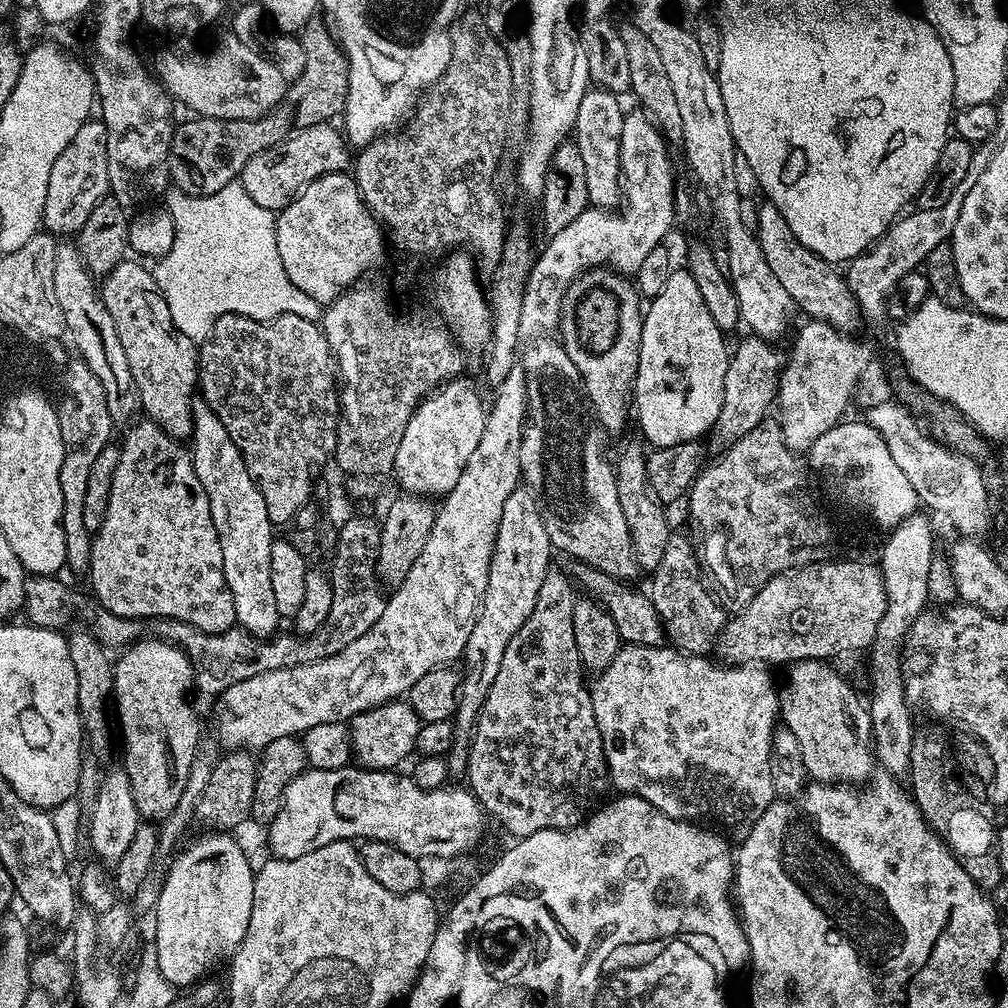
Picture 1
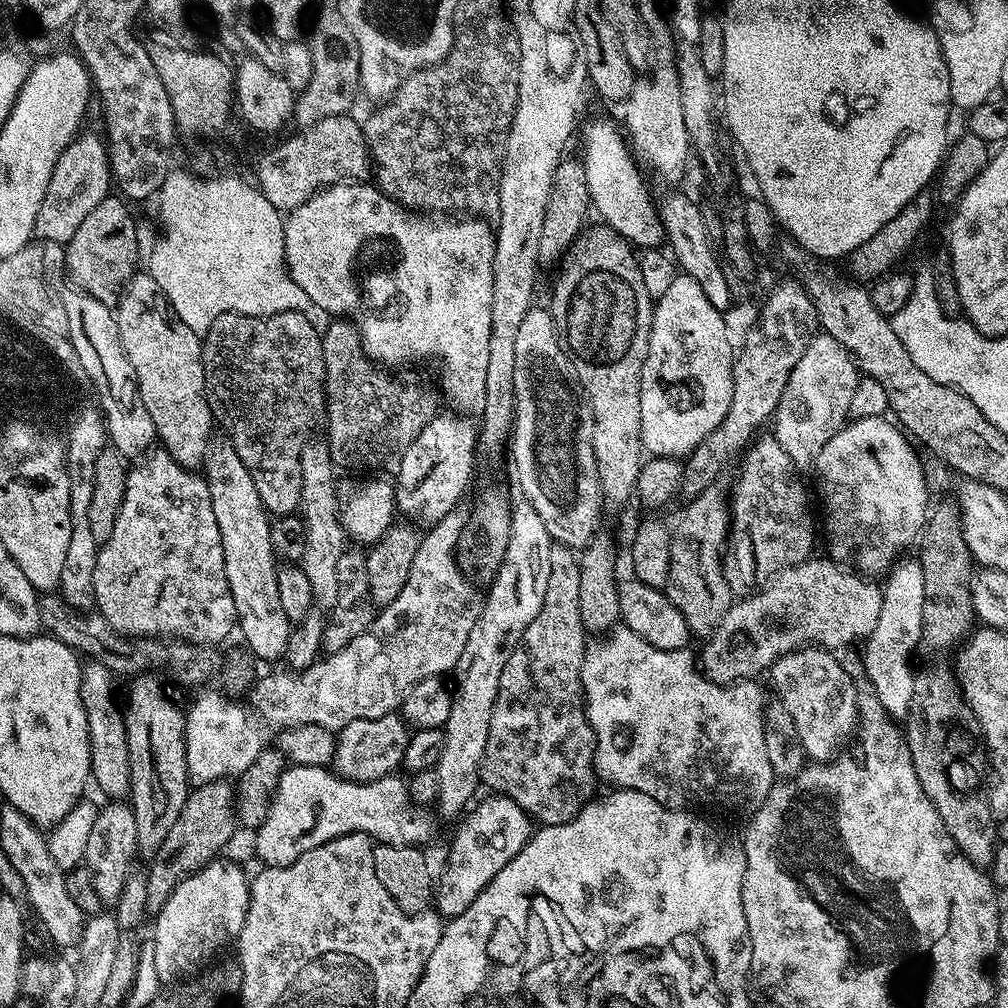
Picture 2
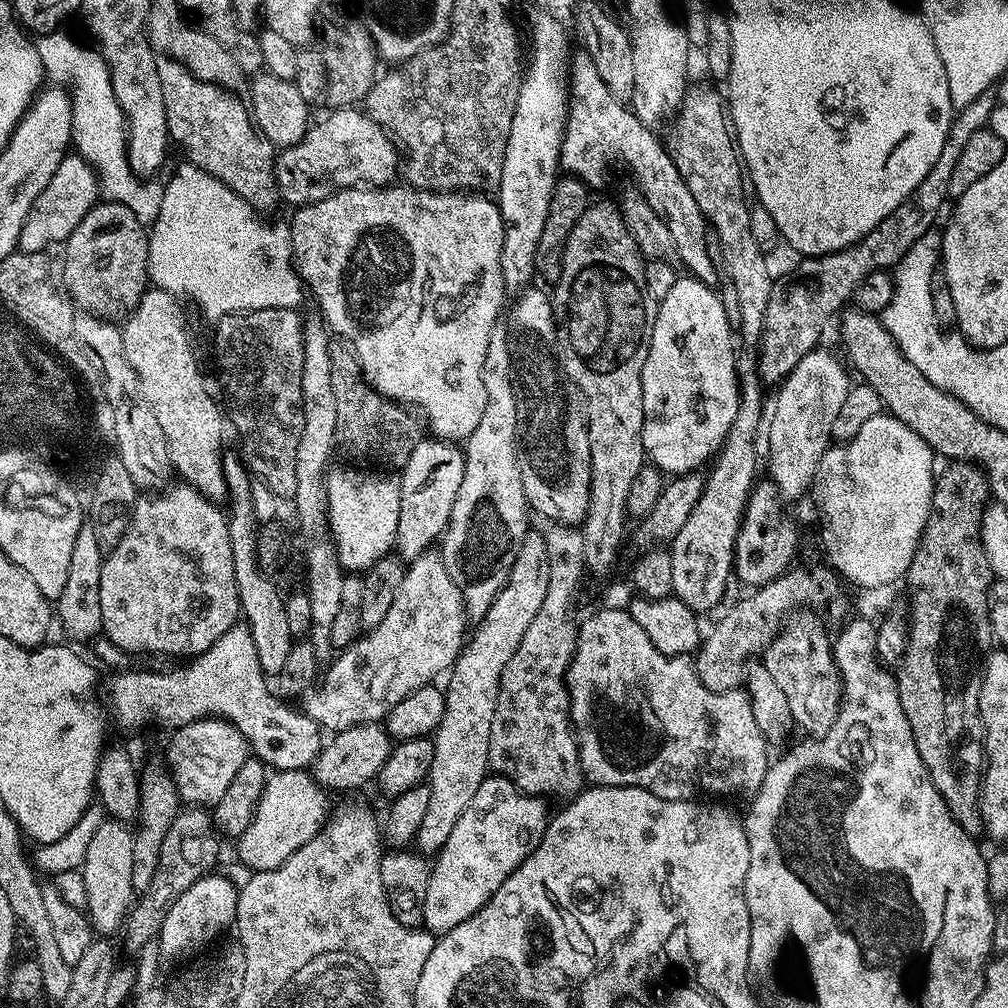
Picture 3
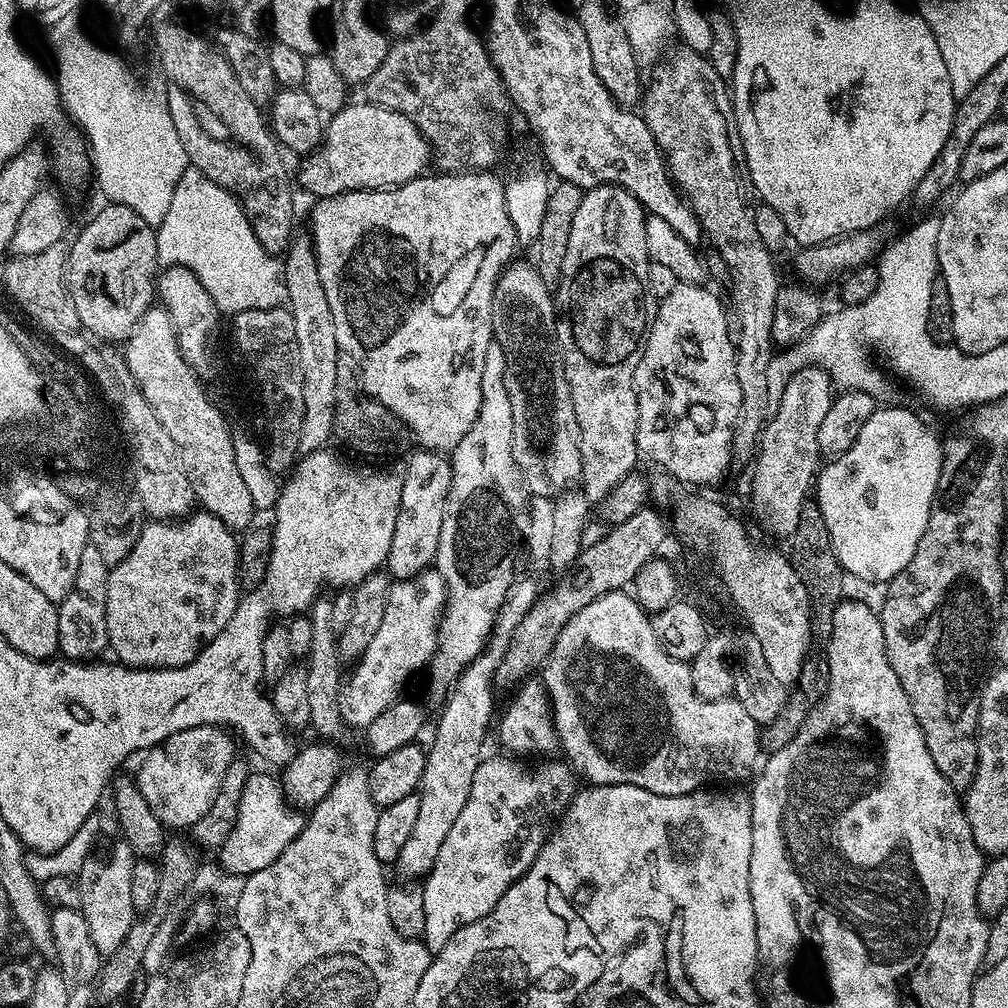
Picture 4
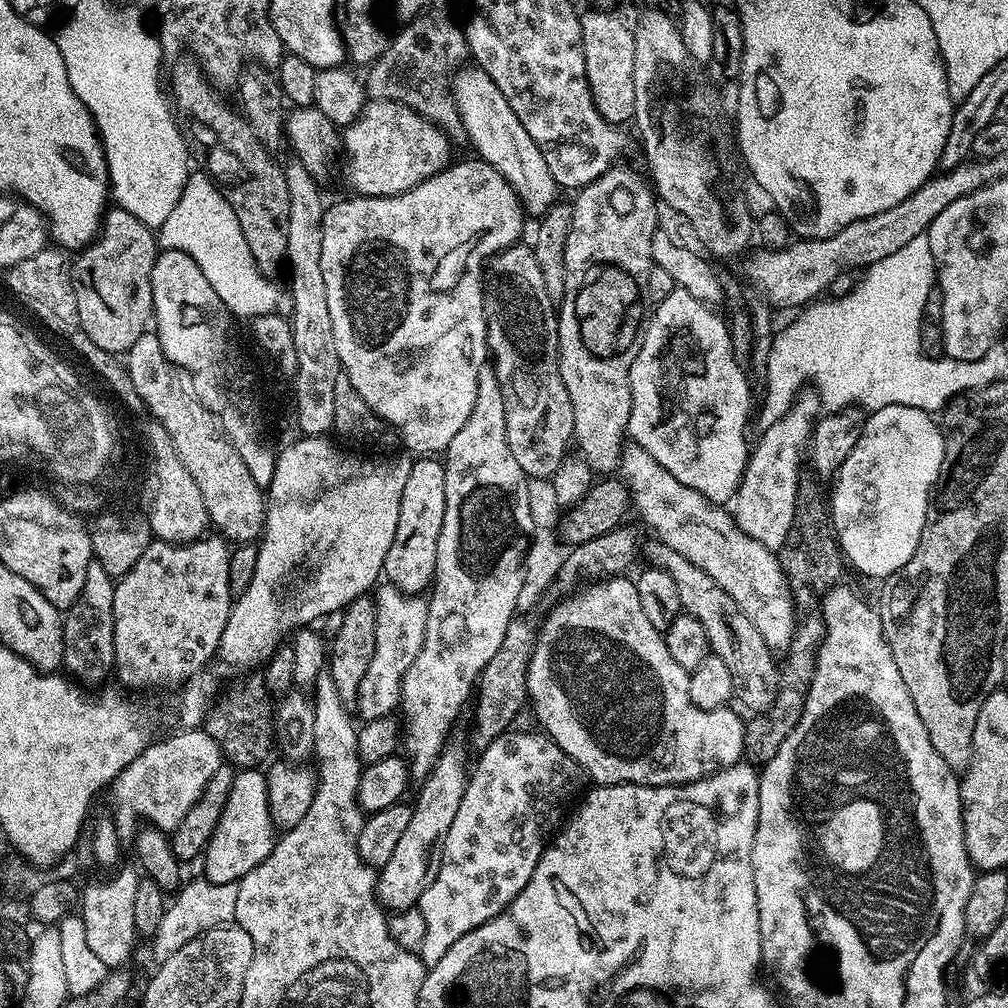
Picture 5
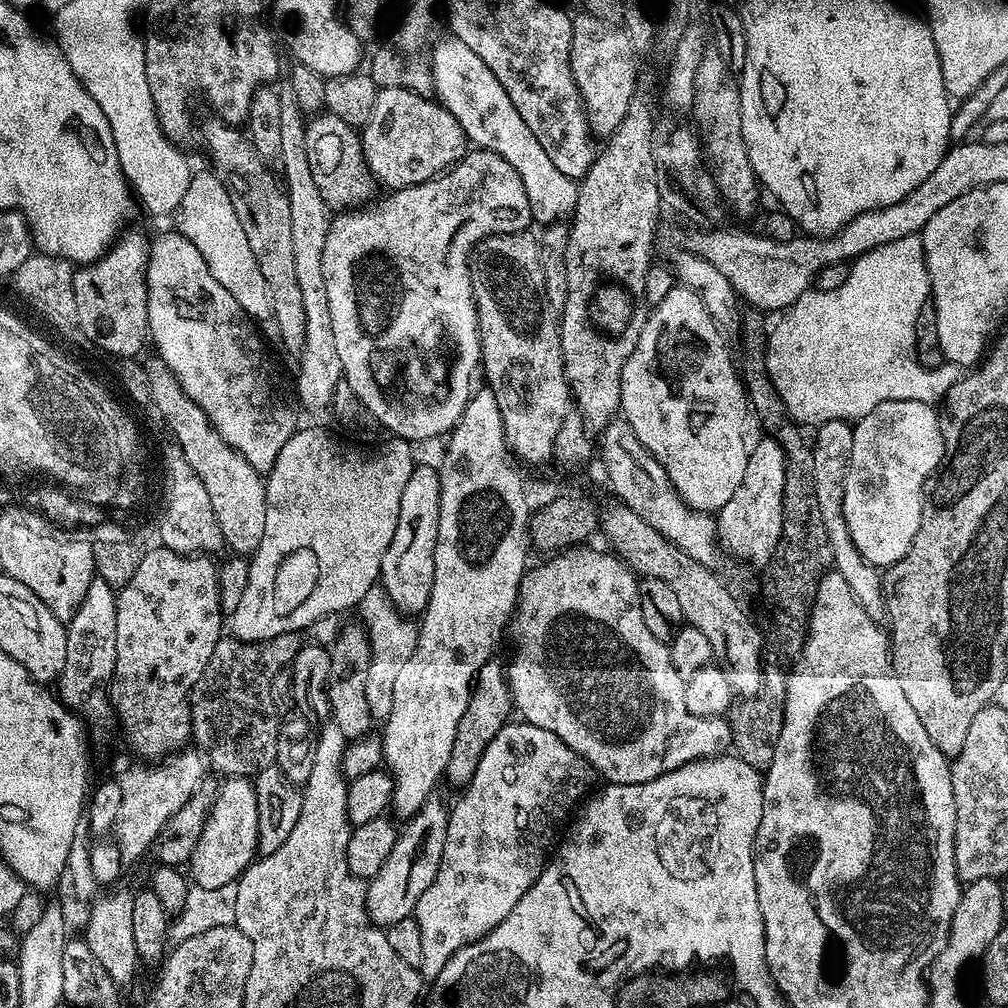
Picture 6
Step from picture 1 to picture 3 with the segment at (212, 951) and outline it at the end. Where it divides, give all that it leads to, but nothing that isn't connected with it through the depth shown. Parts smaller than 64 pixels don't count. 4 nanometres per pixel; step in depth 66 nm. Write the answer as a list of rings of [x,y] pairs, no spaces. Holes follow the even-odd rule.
[[[209,874],[194,882],[194,886],[190,886],[174,906],[170,906],[170,914],[166,914],[166,922],[162,922],[158,937],[161,957],[168,961],[192,956],[211,940],[218,939],[227,928],[229,931],[236,919],[237,895],[238,889],[222,874]]]

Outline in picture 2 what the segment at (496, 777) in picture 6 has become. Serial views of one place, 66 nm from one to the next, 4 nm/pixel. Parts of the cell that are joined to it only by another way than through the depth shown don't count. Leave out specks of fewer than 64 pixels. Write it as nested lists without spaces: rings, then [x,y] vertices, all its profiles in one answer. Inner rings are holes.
[[[488,794],[478,804],[459,821],[461,824],[448,848],[444,873],[441,876],[439,873],[434,884],[434,908],[444,918],[462,914],[462,910],[466,910],[466,906],[470,906],[470,902],[474,902],[474,898],[478,898],[480,891],[492,881],[494,874],[520,853],[534,831],[532,817],[508,796]]]

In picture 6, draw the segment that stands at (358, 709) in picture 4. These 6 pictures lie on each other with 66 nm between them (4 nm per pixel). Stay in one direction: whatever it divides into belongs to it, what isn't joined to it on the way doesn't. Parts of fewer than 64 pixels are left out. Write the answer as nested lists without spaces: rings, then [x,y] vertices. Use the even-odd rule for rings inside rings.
[[[379,586],[366,590],[358,605],[359,612],[359,619],[368,632],[368,641],[372,647],[372,661],[368,664],[366,678],[366,702],[370,706],[373,721],[383,722],[390,714],[390,702],[394,702],[394,681],[398,679],[406,658],[414,654],[418,628],[415,623],[408,621],[411,619],[405,613],[392,604],[386,590]]]

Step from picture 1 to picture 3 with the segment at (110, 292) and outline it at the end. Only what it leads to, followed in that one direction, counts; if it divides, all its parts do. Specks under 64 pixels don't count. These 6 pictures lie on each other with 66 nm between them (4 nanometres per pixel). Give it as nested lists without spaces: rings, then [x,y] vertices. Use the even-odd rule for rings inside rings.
[[[149,287],[138,302],[136,311],[123,321],[122,331],[126,358],[130,366],[134,366],[134,374],[138,374],[138,386],[142,390],[142,398],[154,409],[158,423],[162,425],[162,434],[166,434],[168,453],[175,475],[183,483],[194,487],[213,502],[220,502],[229,495],[224,473],[224,428],[226,432],[226,412],[214,397],[208,393],[208,384],[200,373],[200,364],[196,361],[196,352],[192,349],[192,340],[188,337],[188,328],[180,317],[181,301],[172,293]]]

